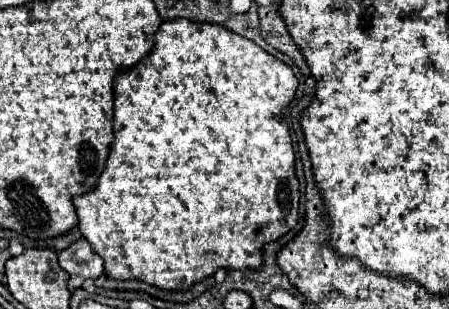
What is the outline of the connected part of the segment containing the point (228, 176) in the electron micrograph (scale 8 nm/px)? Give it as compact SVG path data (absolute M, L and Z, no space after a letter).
M166 20L156 32L156 42L148 56L128 70L120 70L114 78L114 142L106 160L106 168L94 190L74 196L78 228L90 242L92 250L104 260L110 278L136 278L166 290L188 290L192 284L212 276L218 268L258 268L262 264L260 250L266 242L284 236L296 226L300 190L294 174L294 148L290 130L282 120L282 108L290 104L298 88L298 80L288 64L264 52L248 38L228 32L218 24L192 24L192 20Z

